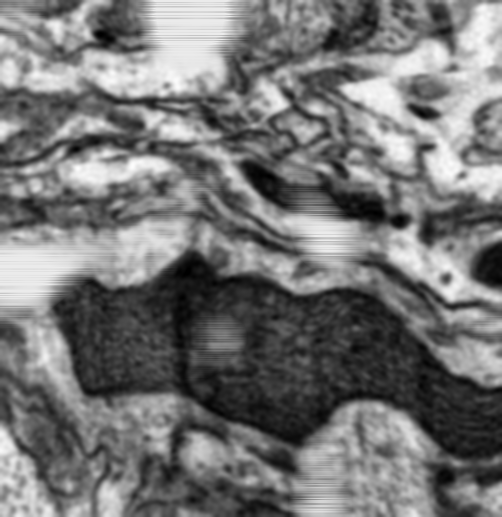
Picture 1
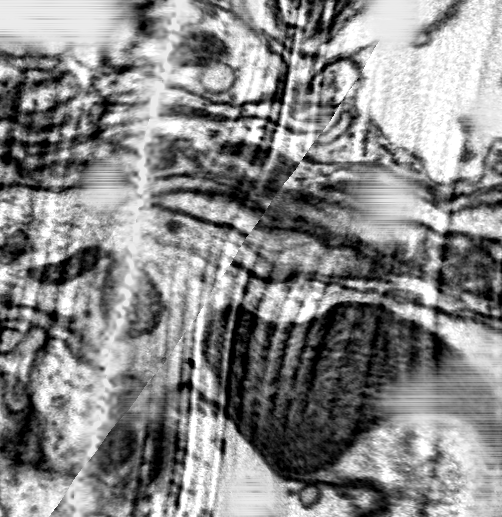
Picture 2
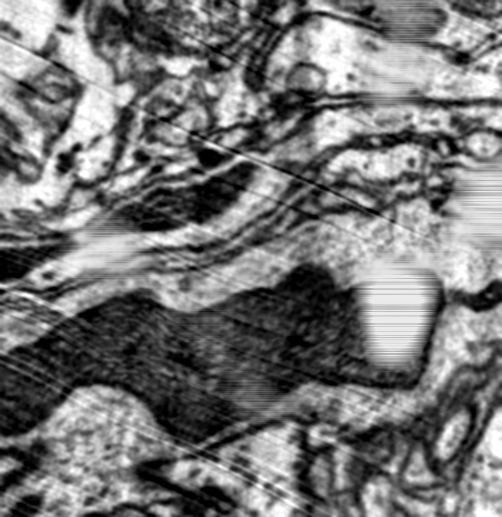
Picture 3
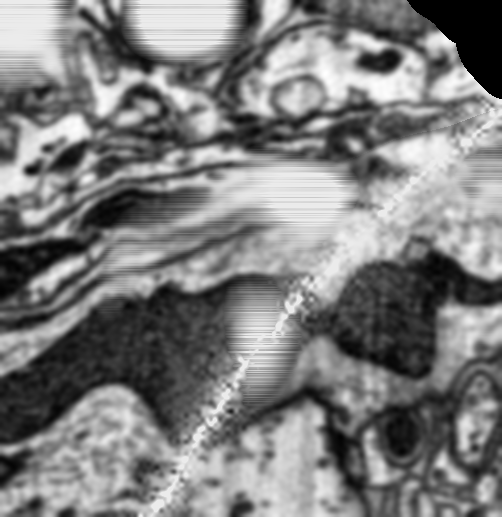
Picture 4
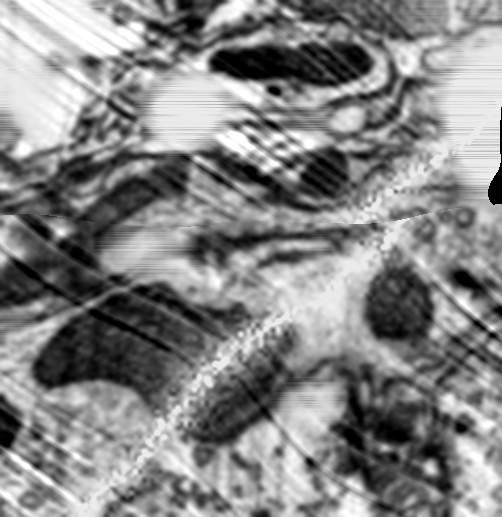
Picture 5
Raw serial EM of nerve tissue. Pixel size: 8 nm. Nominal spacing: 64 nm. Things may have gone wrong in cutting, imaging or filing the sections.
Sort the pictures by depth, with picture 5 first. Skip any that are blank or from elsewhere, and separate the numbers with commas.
5, 2, 4, 3, 1

